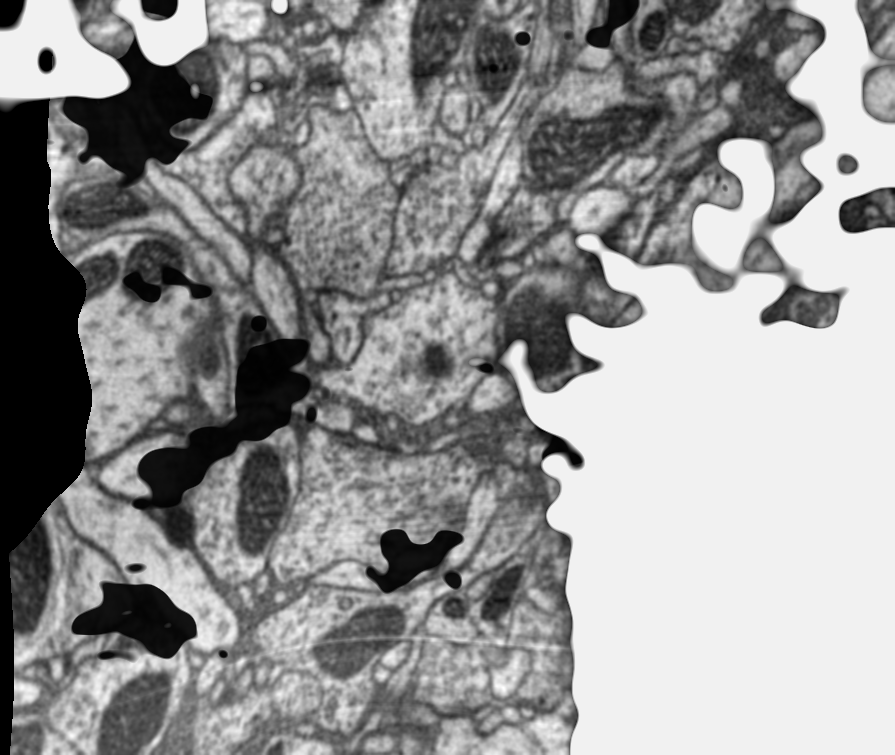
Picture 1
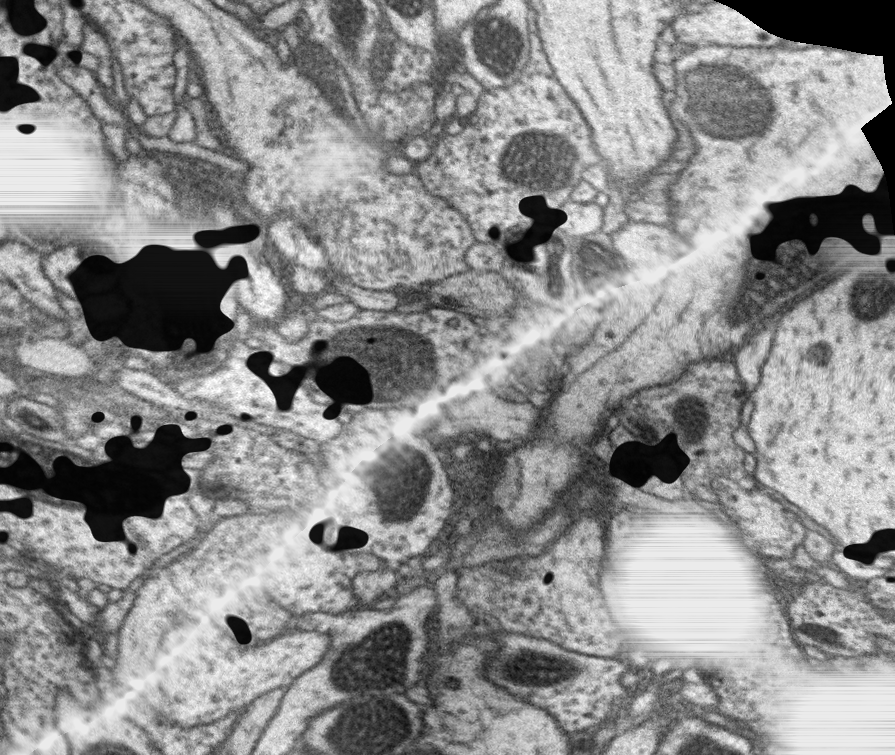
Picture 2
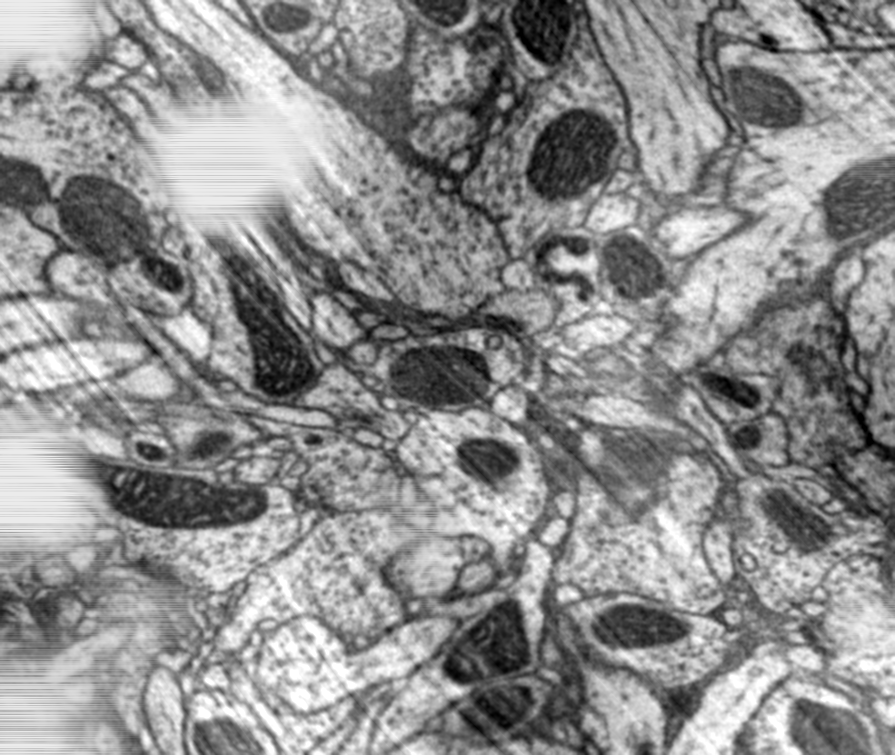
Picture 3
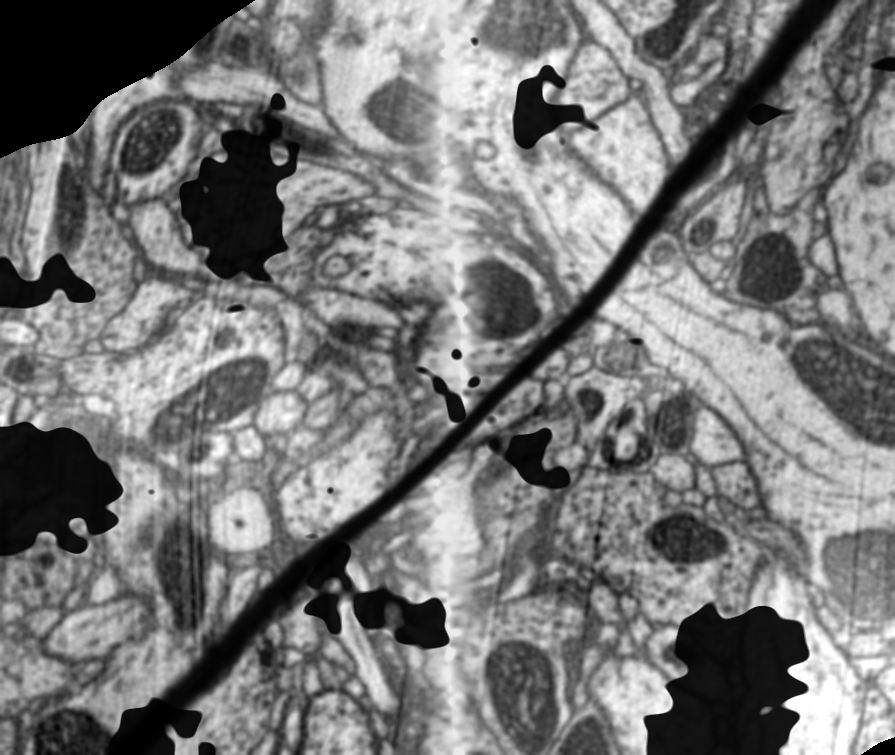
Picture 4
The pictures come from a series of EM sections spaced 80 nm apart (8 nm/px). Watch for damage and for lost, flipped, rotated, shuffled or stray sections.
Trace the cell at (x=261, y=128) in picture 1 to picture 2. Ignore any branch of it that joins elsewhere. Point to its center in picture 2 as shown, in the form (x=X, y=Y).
(x=184, y=750)

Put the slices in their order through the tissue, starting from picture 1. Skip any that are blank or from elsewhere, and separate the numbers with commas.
1, 3, 2, 4

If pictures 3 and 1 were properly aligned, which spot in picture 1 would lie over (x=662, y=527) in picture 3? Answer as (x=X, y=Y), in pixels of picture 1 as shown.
(x=361, y=527)

